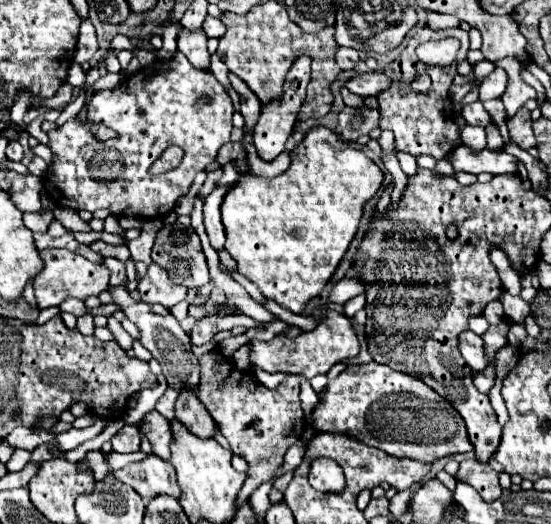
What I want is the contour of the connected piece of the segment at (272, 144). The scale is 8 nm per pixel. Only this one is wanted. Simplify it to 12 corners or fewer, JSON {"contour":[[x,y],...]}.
{"contour":[[310,57],[286,73],[282,95],[254,127],[260,159],[272,161],[298,117],[310,83]]}

